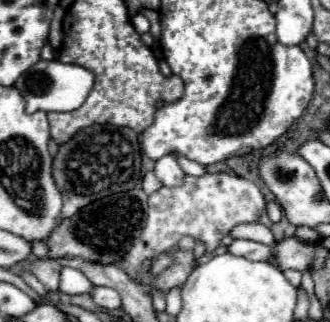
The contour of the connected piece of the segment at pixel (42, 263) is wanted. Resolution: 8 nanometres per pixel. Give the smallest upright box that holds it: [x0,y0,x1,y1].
[27,259,63,293]

